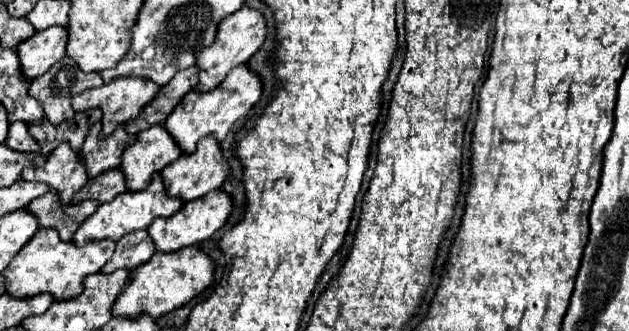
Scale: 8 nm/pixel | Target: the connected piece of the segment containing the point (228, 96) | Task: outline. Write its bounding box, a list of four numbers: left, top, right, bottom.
[164,63,262,153]

